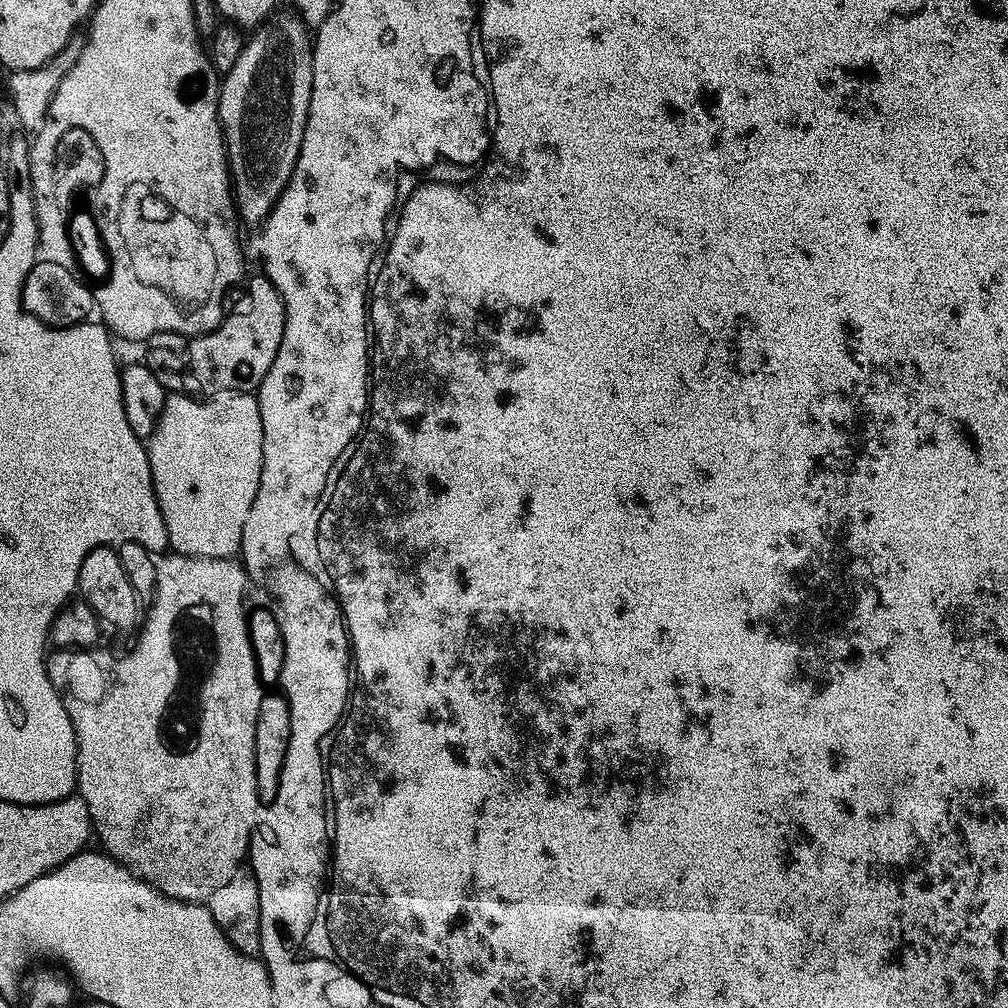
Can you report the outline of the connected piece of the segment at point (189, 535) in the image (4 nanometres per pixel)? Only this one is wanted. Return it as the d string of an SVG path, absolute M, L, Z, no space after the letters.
M229 394L205 400L169 395L160 425L146 447L171 551L178 556L193 556L199 560L233 559L244 547L246 518L250 518L262 482L264 427L259 399L252 394Z

